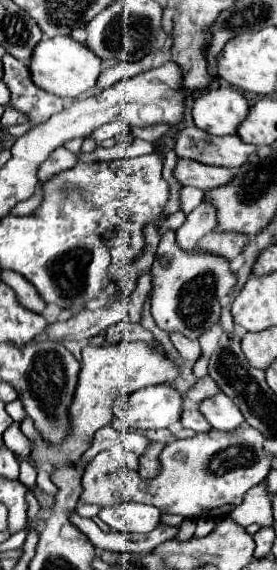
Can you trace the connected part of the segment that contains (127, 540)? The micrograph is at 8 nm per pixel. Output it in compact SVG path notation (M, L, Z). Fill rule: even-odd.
M72 512L72 522L80 526L80 530L90 538L90 542L100 550L118 550L118 552L130 552L130 554L148 554L158 544L172 540L178 534L178 526L158 524L154 532L148 534L128 534L128 532L102 532L90 518L82 518L76 512Z

